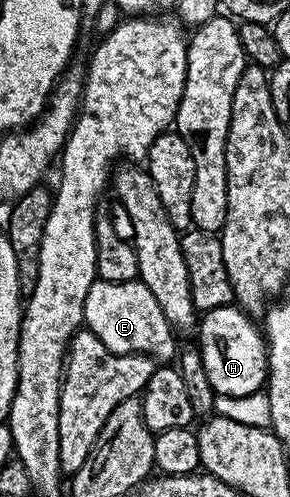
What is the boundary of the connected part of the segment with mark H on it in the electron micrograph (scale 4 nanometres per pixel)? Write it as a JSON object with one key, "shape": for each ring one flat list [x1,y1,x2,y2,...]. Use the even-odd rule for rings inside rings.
{"shape":[[239,305,223,306,207,311,199,319,198,331,200,330,200,342,198,349,202,356,202,364,206,368,206,376,210,376,210,384,215,388,217,395,228,398,248,398,256,389,265,385,268,377,268,348,266,339,256,326,248,318]]}

